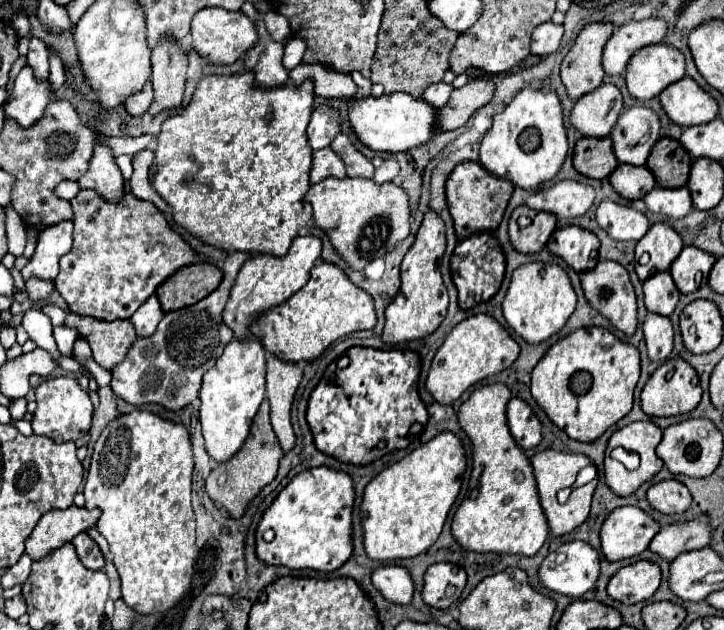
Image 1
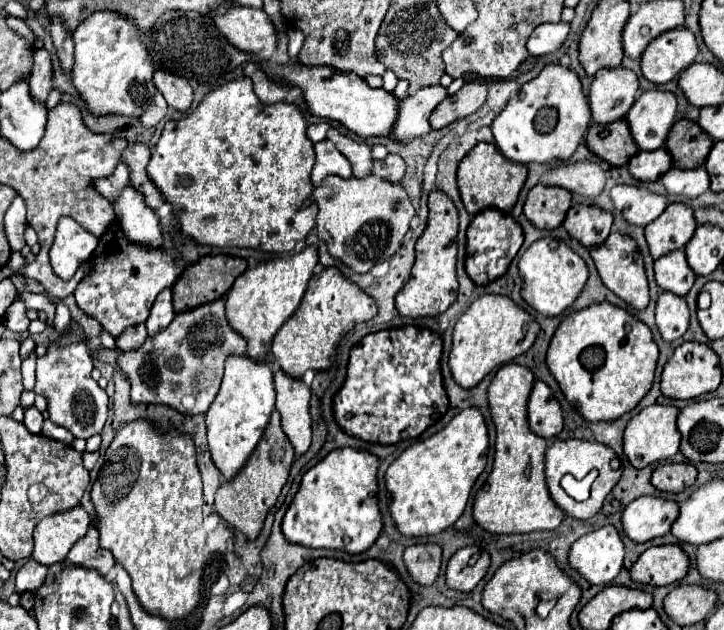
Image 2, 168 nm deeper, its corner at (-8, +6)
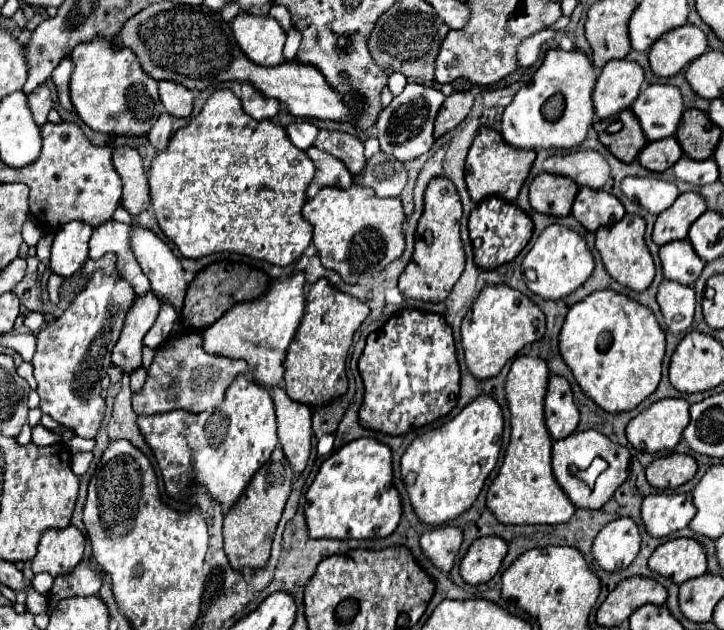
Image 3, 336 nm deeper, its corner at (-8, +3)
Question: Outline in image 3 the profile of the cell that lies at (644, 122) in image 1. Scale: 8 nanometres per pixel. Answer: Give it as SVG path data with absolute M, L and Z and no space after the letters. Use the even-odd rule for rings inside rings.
M648 85L632 103L632 111L640 121L644 137L648 141L662 141L672 137L684 105L678 87L674 85Z

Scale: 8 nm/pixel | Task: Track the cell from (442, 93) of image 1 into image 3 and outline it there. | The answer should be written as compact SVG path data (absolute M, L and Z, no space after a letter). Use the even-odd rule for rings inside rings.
M408 83L404 91L398 97L394 97L392 103L386 109L382 109L378 115L376 129L378 129L378 141L380 141L382 151L396 157L402 163L426 153L434 143L432 127L434 127L434 119L442 101L444 101L444 95L440 89Z

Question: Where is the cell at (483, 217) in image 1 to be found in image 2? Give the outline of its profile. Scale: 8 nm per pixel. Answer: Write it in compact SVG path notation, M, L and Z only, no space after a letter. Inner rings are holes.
M478 144L474 146L474 152L462 160L458 168L458 186L460 186L460 196L462 202L468 210L470 216L476 216L478 212L486 208L498 208L502 212L510 212L512 206L516 204L516 198L520 194L520 188L524 186L528 176L528 166L526 164L514 164L512 160L506 160L494 144Z

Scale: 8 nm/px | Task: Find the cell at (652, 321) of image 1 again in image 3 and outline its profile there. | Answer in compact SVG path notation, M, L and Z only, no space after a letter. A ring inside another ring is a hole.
M666 279L662 281L658 289L658 305L670 333L680 333L690 327L694 319L694 303L696 299L692 287Z

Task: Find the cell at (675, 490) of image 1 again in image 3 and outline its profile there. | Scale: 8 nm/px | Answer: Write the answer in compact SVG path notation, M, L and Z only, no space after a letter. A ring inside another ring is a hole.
M668 455L654 459L646 469L646 479L652 487L666 491L678 489L696 475L696 461L690 455Z

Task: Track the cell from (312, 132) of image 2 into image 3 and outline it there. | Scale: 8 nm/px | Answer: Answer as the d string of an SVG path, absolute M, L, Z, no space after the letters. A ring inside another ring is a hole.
M296 121L292 125L286 127L288 131L288 137L292 141L292 145L296 145L298 149L308 149L314 145L314 139L318 137L318 127L306 123L306 121Z

